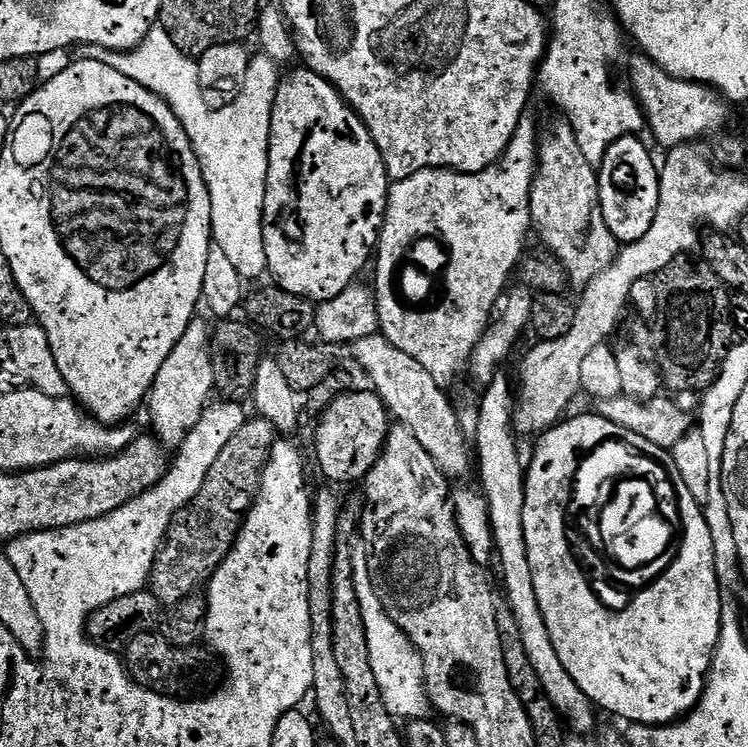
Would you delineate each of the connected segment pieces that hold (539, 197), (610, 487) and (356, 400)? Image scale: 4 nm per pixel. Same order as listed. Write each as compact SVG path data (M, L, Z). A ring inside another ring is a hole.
M559 119L553 124L546 125L539 133L536 177L532 180L532 193L528 205L532 211L535 231L540 231L540 236L544 239L543 247L563 262L568 279L573 285L583 286L612 265L618 251L618 242L606 226L600 209L600 182L597 169L590 162L586 162L586 154L582 154L582 146L572 125L567 119Z
M602 415L571 416L555 424L535 441L536 453L533 454L532 461L527 461L524 477L522 526L526 538L526 554L530 558L534 594L538 598L542 618L546 618L546 630L550 630L552 649L556 651L558 662L562 662L566 674L574 678L582 694L586 694L586 698L597 709L605 708L610 715L621 716L628 724L674 724L687 716L704 696L708 673L712 670L712 657L716 655L716 643L720 640L720 621L724 615L724 604L720 600L722 585L716 577L714 544L711 542L704 510L695 500L694 494L690 494L669 449L654 446L654 442L646 442L642 434L634 434ZM632 504L636 508L653 504L652 512L656 515L637 530L636 544L632 541Z
M344 391L334 398L330 406L319 413L320 425L316 428L316 460L320 463L320 472L333 485L352 484L363 481L368 471L374 467L380 457L380 451L388 437L390 413L382 398L375 391Z

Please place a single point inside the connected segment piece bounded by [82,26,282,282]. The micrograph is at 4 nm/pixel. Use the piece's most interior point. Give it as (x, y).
(231, 143)

